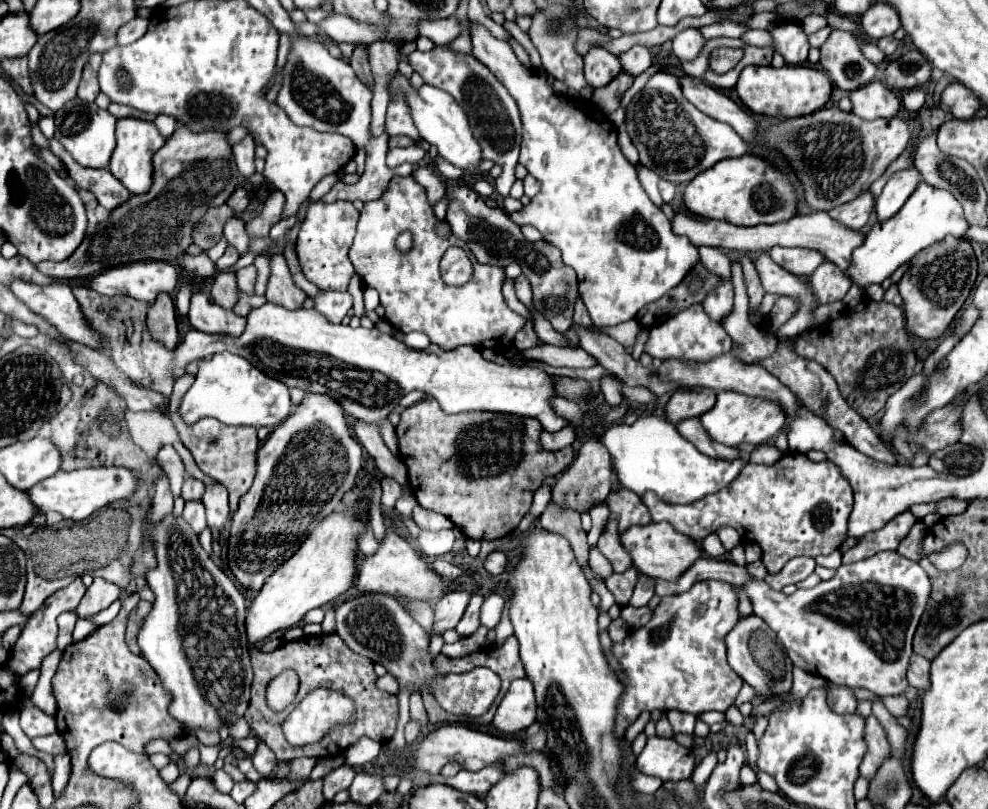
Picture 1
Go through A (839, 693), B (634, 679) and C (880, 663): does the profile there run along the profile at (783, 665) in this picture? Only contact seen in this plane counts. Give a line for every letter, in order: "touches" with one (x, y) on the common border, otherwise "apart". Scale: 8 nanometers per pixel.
A: apart
B: touches (727, 652)
C: touches (777, 638)

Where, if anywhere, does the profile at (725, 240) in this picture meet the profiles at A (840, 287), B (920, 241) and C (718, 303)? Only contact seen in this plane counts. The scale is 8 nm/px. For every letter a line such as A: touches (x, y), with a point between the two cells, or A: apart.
A: touches (835, 264)
B: touches (851, 252)
C: apart

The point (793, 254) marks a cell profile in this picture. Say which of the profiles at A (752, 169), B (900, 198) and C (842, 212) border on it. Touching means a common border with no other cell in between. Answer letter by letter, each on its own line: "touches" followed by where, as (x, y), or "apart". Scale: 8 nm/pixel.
A: apart
B: apart
C: apart

